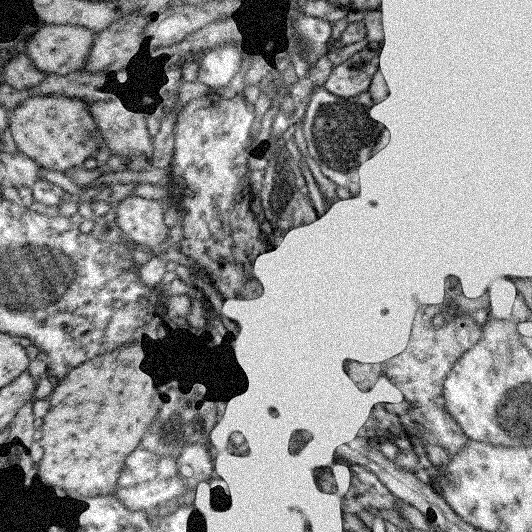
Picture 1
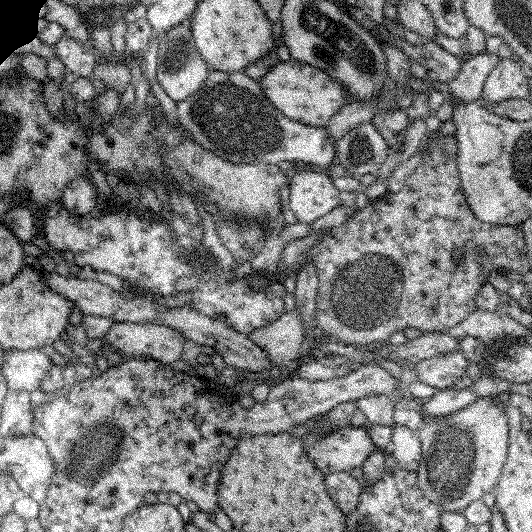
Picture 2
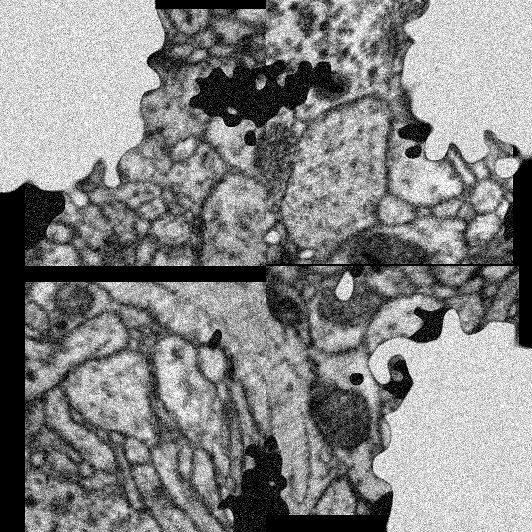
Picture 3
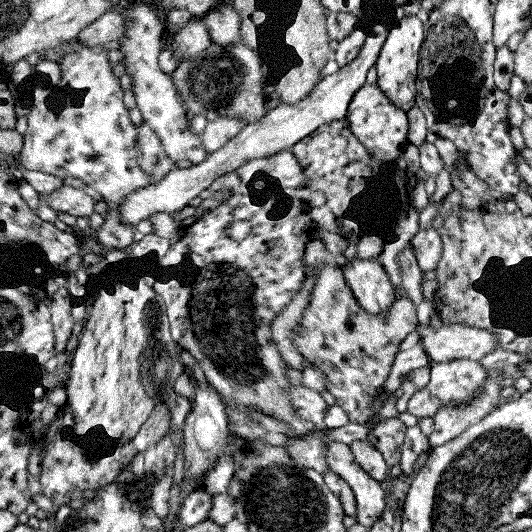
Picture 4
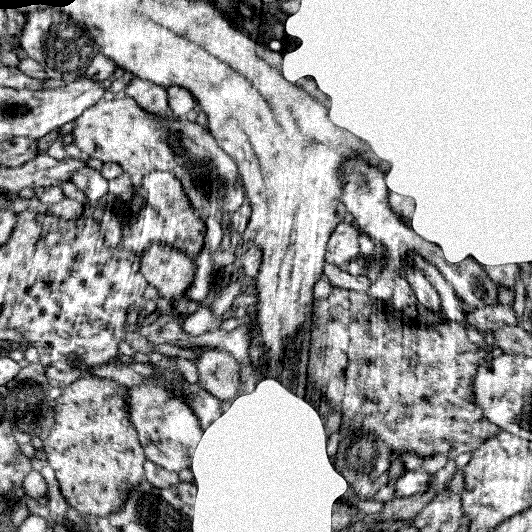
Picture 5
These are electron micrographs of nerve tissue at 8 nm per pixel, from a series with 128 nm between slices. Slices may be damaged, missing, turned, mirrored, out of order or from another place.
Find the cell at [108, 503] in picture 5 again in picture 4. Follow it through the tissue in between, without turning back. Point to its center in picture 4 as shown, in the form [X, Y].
[125, 351]

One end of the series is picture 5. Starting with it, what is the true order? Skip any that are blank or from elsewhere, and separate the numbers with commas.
5, 3, 2, 1, 4

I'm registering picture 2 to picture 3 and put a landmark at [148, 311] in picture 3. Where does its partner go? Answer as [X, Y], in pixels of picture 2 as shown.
[10, 223]

